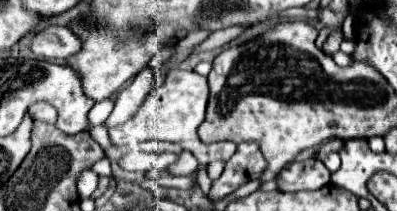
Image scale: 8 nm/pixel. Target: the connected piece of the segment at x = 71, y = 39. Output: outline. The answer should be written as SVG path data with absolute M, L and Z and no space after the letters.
M48 26L42 32L36 32L30 42L30 50L38 58L46 60L68 58L80 50L80 40L68 26Z

